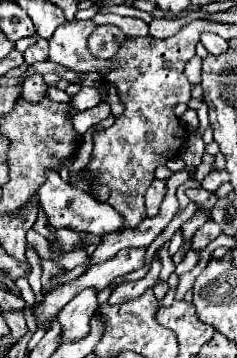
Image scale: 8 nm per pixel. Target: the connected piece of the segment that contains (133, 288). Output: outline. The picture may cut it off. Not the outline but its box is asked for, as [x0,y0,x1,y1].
[107,255,161,305]

